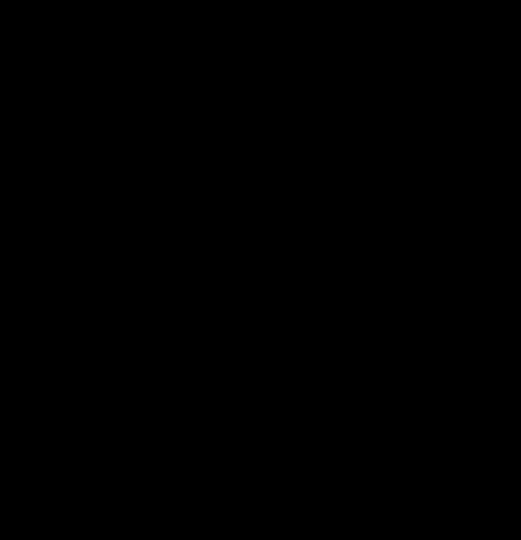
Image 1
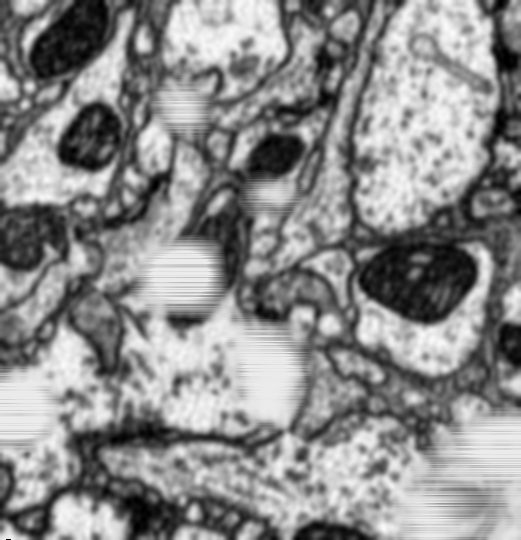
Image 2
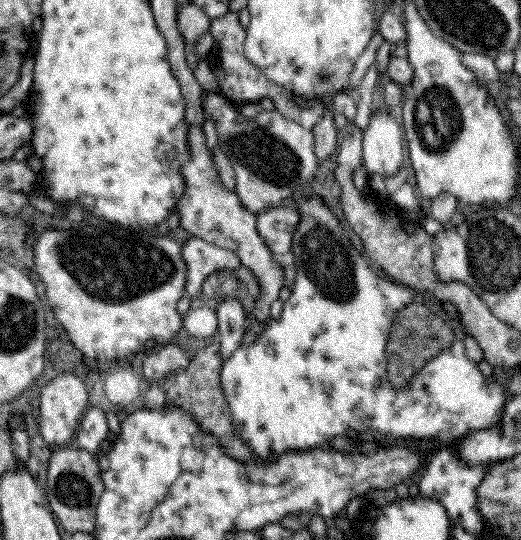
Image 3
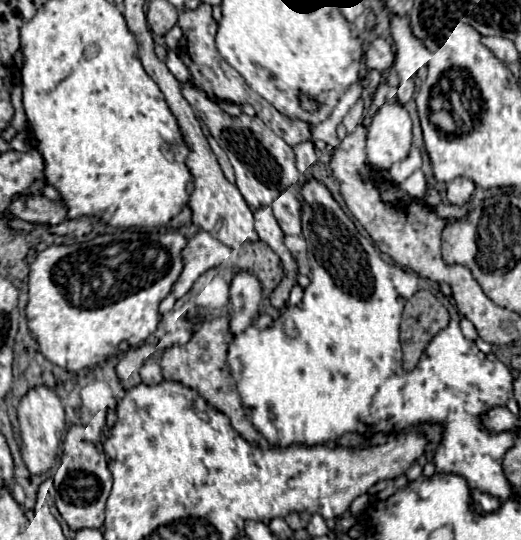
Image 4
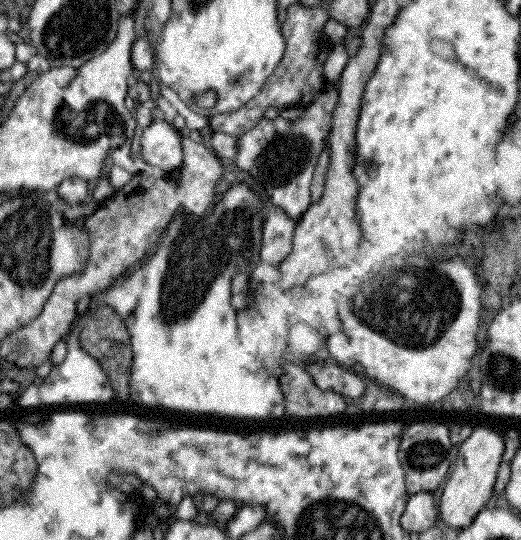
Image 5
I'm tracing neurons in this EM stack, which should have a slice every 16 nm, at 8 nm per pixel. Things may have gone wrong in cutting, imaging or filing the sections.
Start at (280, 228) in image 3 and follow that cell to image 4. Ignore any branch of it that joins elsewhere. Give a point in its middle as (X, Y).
(287, 208)

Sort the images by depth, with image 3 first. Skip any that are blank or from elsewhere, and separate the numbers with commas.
3, 4, 5, 2

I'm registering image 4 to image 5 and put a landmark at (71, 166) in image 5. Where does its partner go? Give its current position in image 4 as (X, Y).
(465, 164)

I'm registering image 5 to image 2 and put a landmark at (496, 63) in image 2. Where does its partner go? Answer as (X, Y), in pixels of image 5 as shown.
(515, 69)

